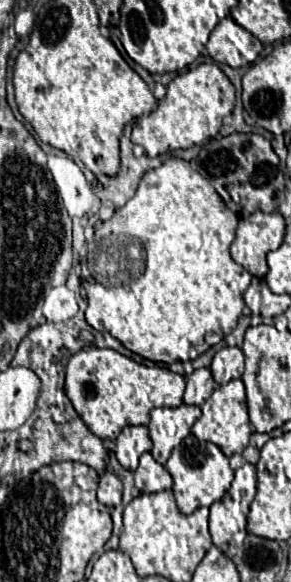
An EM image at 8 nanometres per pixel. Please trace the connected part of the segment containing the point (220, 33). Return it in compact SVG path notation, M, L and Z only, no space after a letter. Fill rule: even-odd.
M225 17L213 29L205 49L216 63L227 64L238 69L254 63L263 45L249 31L237 25L231 17Z

